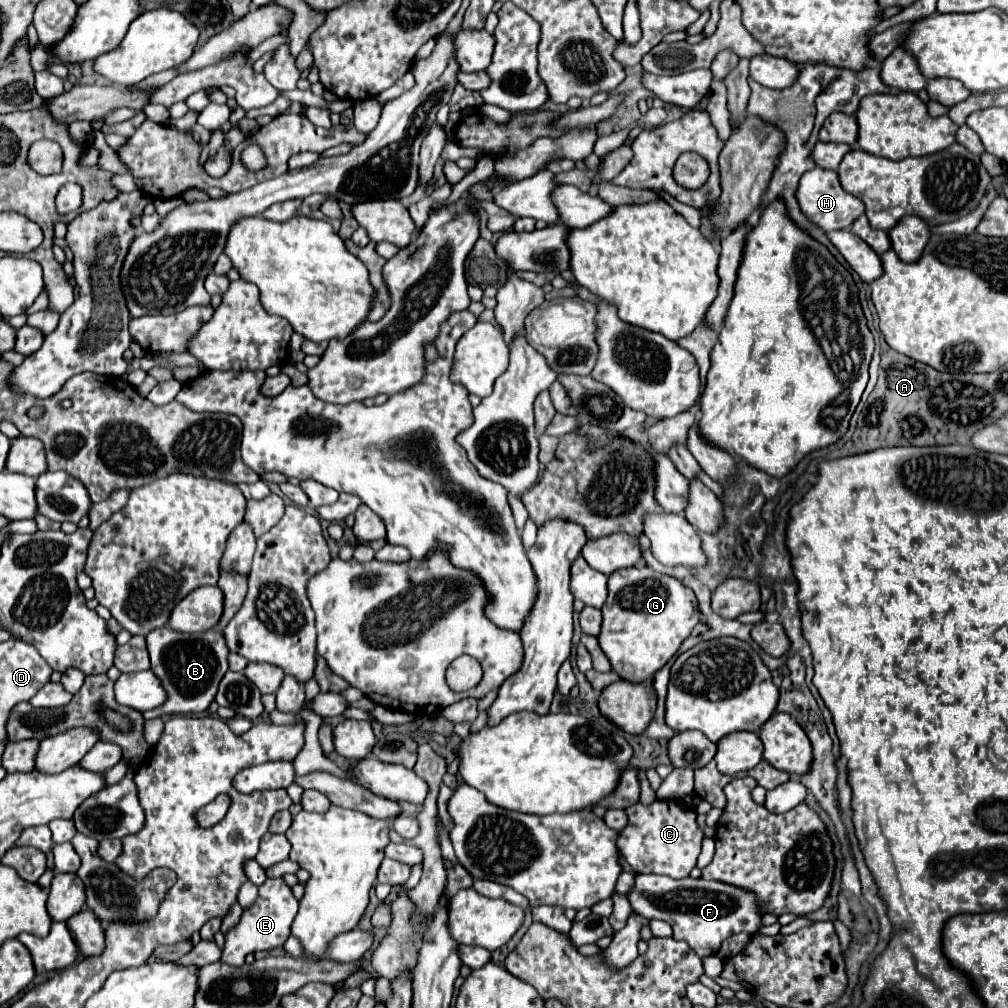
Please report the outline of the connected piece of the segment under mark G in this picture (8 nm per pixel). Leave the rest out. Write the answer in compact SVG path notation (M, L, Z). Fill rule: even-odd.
M628 567L612 573L608 577L608 599L602 605L602 631L598 635L598 643L606 657L612 663L612 669L622 679L632 683L652 683L652 675L668 663L670 657L676 655L682 641L690 637L694 625L700 621L698 601L692 589L684 587L678 579L658 573L648 567Z

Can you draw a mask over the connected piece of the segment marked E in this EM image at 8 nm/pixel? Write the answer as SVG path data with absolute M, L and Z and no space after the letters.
M268 877L260 887L258 887L258 899L248 907L244 909L240 921L228 929L226 933L226 943L224 943L224 949L222 949L222 963L228 963L228 965L244 965L244 959L248 953L256 953L256 951L270 951L270 949L276 949L276 947L282 947L284 941L288 939L290 935L290 927L292 927L292 921L298 913L298 901L296 897L292 895L292 889L286 885L286 881L282 877Z

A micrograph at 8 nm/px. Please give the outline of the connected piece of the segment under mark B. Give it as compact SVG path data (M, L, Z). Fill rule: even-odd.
M160 627L146 635L146 643L150 651L150 669L160 679L168 699L160 707L146 711L144 719L206 711L214 701L218 683L228 671L228 647L224 645L222 633L216 629L204 633L178 633L168 627Z

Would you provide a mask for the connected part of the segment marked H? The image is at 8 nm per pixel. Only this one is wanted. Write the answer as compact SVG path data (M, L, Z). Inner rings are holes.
M814 167L812 171L802 175L798 191L796 191L796 199L798 199L802 213L826 233L836 231L836 229L848 229L864 213L864 203L840 187L838 173L826 171L820 167Z

